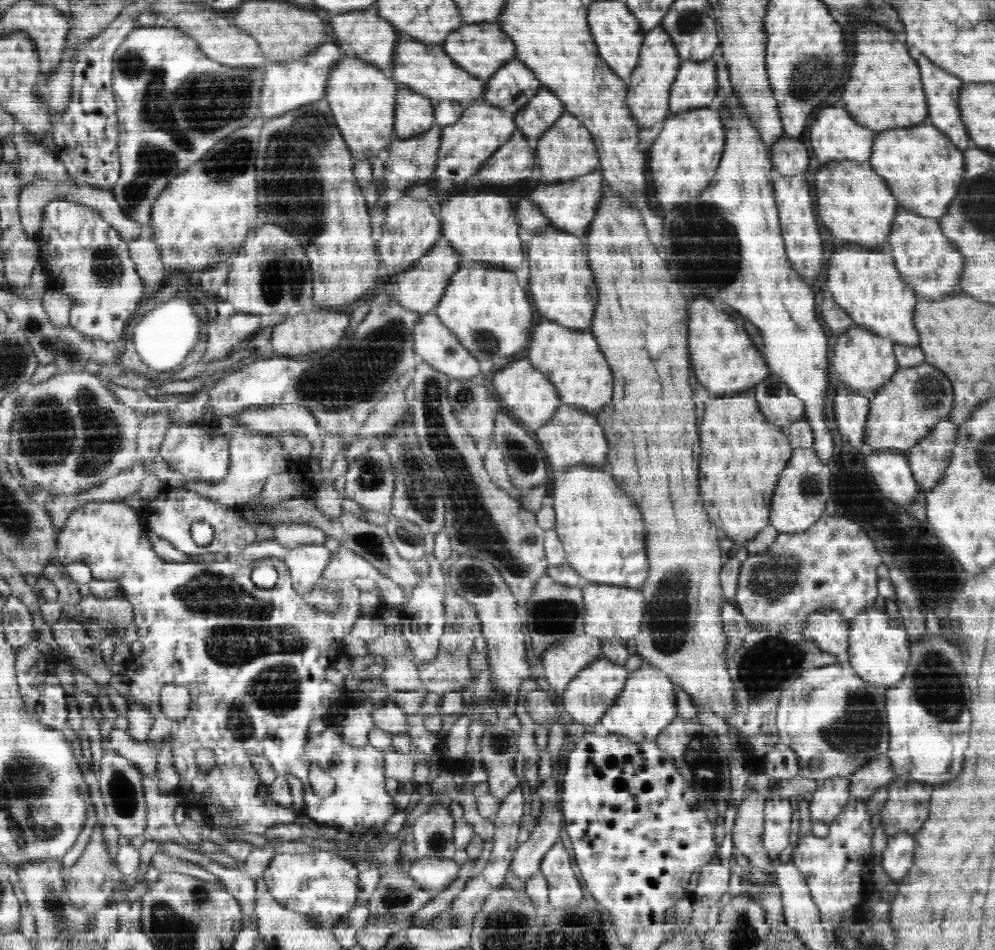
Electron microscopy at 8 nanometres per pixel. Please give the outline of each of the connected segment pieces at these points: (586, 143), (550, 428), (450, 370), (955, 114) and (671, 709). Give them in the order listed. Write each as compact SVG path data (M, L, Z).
M564 113L556 122L544 132L544 136L536 144L537 164L543 172L546 182L550 184L575 179L600 168L595 140L592 133L584 126L583 121L570 113Z
M563 403L543 427L537 429L536 440L544 451L550 468L555 475L562 475L570 467L606 467L608 456L608 441L604 435L603 425L596 420L595 415L585 413L572 405Z
M435 312L424 314L416 323L414 345L419 361L426 361L434 369L438 369L452 379L471 379L481 373L480 362L460 343L452 330L440 322L440 317Z
M927 56L918 58L920 74L924 80L924 92L928 94L928 121L936 128L952 136L952 143L963 150L968 149L970 138L962 124L960 108L958 108L958 94L966 83L959 76L932 64Z
M652 665L630 671L624 690L610 710L599 721L598 729L606 728L632 743L657 741L660 732L677 718L676 691L665 672Z

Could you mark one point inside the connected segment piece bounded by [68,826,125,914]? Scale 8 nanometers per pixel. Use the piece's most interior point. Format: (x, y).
(98, 879)

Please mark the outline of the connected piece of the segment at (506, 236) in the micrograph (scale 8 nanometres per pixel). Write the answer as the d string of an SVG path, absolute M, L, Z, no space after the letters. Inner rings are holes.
M460 192L442 200L440 203L440 220L443 224L443 236L452 244L452 247L462 256L466 263L480 263L508 268L518 271L526 260L526 244L522 244L518 236L518 222L512 216L514 204L504 192Z

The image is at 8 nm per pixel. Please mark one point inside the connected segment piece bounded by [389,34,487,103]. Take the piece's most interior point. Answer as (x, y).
(425, 68)

